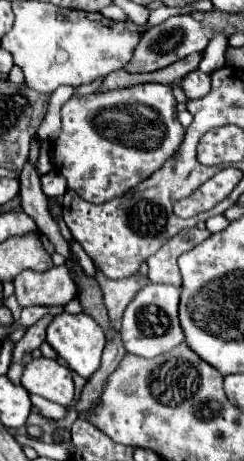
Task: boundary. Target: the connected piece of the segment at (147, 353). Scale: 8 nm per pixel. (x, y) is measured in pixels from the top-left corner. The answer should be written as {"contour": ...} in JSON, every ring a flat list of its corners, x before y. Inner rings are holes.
{"contour":[[154,283,144,287,126,307,122,317,122,343,126,351,150,359,184,343,184,331,180,329,178,319,178,305,180,305,180,287,154,285]]}

